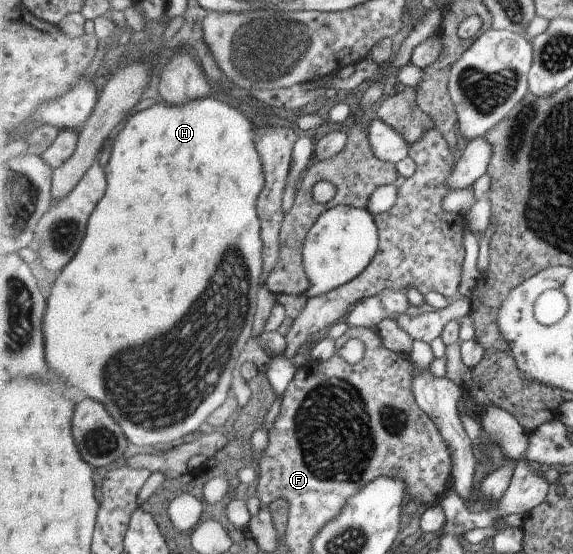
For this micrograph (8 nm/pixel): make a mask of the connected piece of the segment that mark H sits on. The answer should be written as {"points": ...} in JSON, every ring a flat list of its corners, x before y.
{"points":[[213,95,202,98,194,102,182,106,170,106,165,101,158,99,157,103,152,107,137,111,135,114,128,118,125,126,118,131,110,147,110,156,105,164,104,170,106,177,108,178,108,191,105,194,103,200,97,205,96,211,92,213,90,217,88,228,81,244,79,251,76,253,77,257,74,257,58,274,52,287,52,294,49,296,47,302,47,309,44,315,44,344,46,351,46,360,49,367,51,367,56,373,57,377,61,377,61,382,69,387,77,387,81,391,85,391,87,395,91,395,93,399,105,403,105,407,109,409,109,413,113,413,113,417,117,417,117,423,121,425,121,429,125,429,125,435,129,439,131,445,139,446,143,448,151,448,154,445,163,445,163,443,173,443,177,439,183,439,190,433,195,433,201,429,203,423,207,423,207,419,227,401,229,393,231,393,233,385,233,371,235,371,235,365,237,365,237,359,245,347,245,343,249,341,251,332,255,331,255,316,258,307,258,289,261,284,262,273,264,272,264,241,263,241,263,225,259,223,259,217,257,217,257,209,255,209,255,203,257,203,257,197,259,193,264,191,265,175,263,175,263,163,261,163,261,157,259,157,259,151,256,148,256,127,253,123,237,109,229,101,219,101,219,99,213,99]]}

